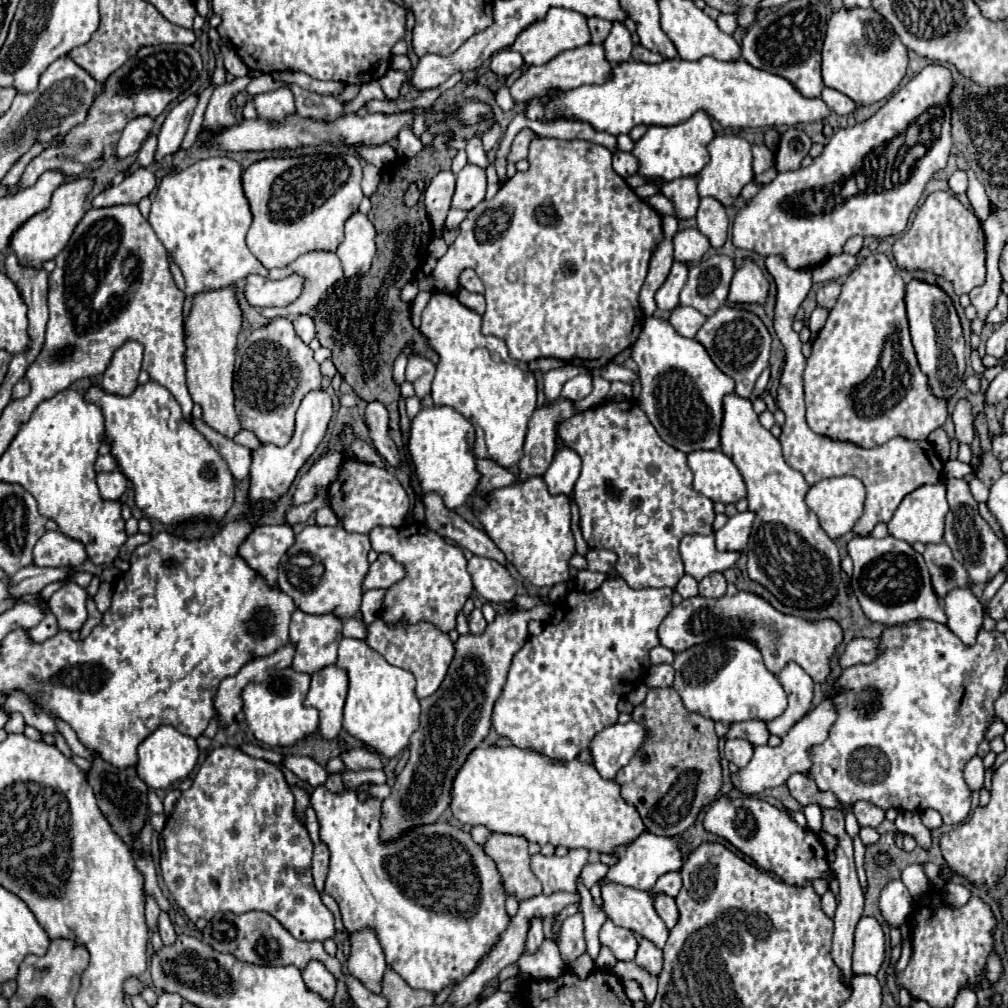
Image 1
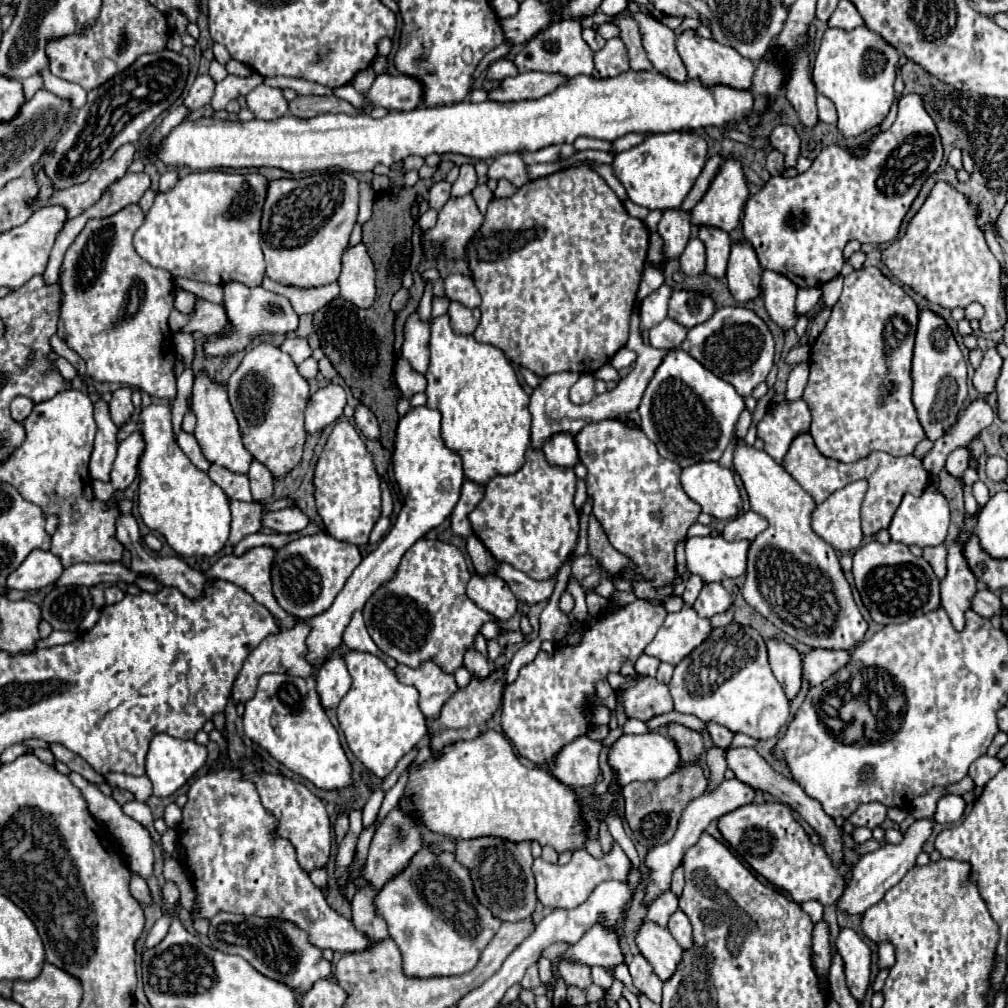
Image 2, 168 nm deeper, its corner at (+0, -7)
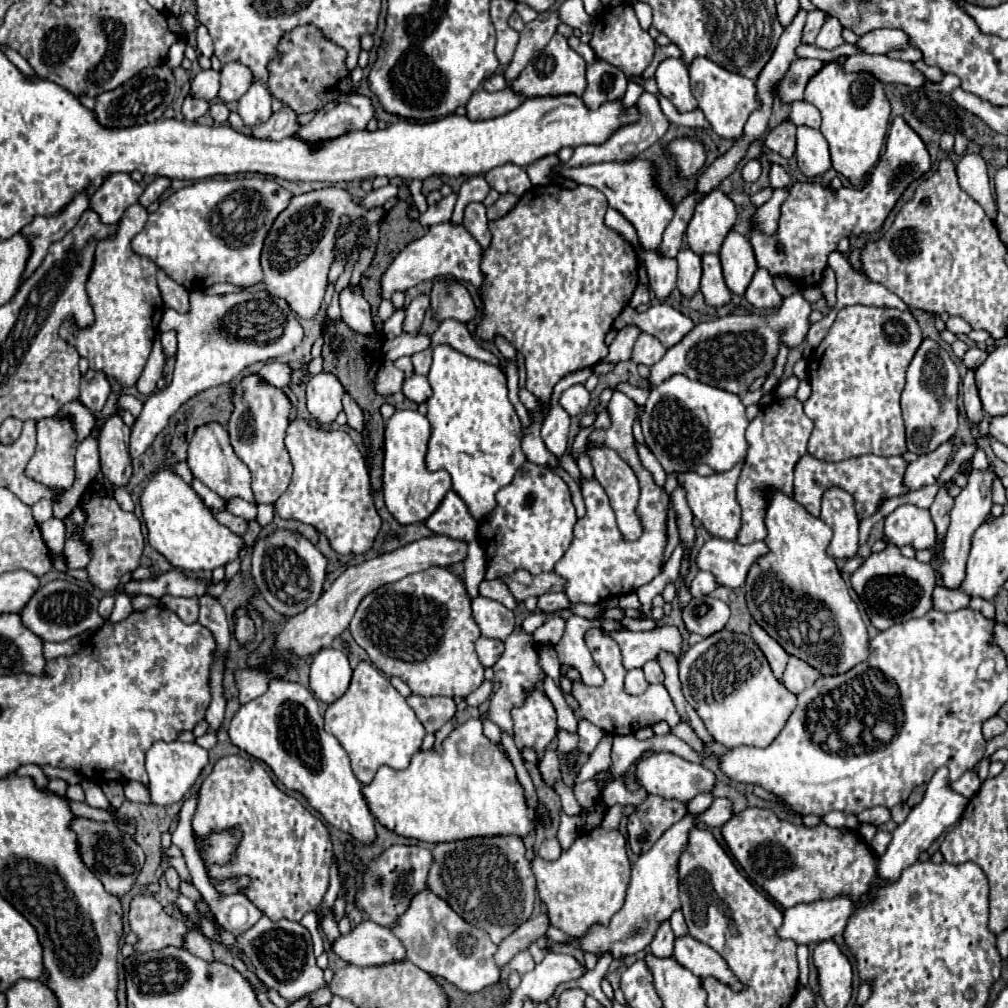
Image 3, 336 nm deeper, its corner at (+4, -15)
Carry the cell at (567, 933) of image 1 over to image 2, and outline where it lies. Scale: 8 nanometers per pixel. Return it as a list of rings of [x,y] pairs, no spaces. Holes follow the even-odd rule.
[[[562,959],[562,962],[558,965],[558,973],[566,981],[566,985],[576,985],[576,987],[586,989],[592,983],[590,967],[582,965],[582,963],[572,963],[568,959]]]

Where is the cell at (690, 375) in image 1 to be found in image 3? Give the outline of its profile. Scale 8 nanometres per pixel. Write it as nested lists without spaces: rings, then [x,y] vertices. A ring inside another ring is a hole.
[[[674,375],[652,387],[642,415],[642,433],[648,449],[656,455],[664,471],[686,471],[692,465],[706,463],[716,473],[726,473],[746,459],[746,411],[738,395],[692,381],[686,375]]]

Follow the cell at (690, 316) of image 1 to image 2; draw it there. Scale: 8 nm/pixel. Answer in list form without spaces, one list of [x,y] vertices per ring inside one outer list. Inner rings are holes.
[[[668,317],[650,329],[650,345],[656,349],[666,349],[666,351],[678,349],[682,341],[686,339],[686,335],[688,335],[688,329]]]

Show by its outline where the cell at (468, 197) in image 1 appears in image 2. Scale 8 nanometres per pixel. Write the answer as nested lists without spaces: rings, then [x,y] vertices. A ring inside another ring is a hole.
[[[470,193],[462,197],[452,197],[438,213],[436,227],[424,233],[422,243],[426,245],[428,251],[432,251],[434,245],[444,243],[442,255],[458,259],[460,255],[466,253],[468,239],[478,231],[482,221],[484,215],[476,207],[476,201]]]

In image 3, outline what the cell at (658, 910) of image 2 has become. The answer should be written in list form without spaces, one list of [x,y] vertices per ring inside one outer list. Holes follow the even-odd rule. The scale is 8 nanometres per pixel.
[[[662,923],[660,925],[660,931],[656,933],[654,941],[650,943],[650,951],[654,957],[672,957],[674,955],[674,933],[670,929],[670,923]]]

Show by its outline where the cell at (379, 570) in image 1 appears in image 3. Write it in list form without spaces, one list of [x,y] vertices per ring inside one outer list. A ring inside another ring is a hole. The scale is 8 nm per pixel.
[[[396,411],[384,429],[384,475],[382,475],[382,493],[388,511],[396,517],[398,523],[422,523],[436,507],[440,499],[450,489],[450,475],[446,471],[430,473],[426,469],[424,457],[430,439],[430,421],[418,411]]]

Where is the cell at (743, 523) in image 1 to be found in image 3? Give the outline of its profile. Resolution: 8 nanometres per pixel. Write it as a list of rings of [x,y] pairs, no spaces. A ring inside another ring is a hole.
[[[796,397],[774,399],[750,421],[746,439],[748,455],[738,477],[738,503],[742,507],[742,529],[736,537],[738,543],[762,541],[766,537],[764,515],[768,507],[768,491],[782,491],[792,497],[794,493],[794,465],[806,455],[806,443],[810,439],[814,423],[804,415],[802,403]]]

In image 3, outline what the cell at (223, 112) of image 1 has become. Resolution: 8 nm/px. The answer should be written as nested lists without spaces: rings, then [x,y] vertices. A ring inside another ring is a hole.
[[[230,61],[222,67],[222,77],[220,77],[220,93],[218,97],[228,103],[228,101],[238,101],[254,83],[252,71],[242,65],[240,61]]]

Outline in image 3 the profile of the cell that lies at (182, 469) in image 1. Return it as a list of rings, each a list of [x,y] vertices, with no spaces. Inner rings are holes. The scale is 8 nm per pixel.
[[[164,469],[154,475],[140,497],[144,523],[148,527],[150,545],[160,551],[170,565],[184,571],[212,571],[238,559],[244,539],[220,525],[196,491],[186,485],[174,471]]]

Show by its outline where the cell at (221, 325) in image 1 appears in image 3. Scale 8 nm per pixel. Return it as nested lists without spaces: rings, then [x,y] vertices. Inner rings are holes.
[[[210,423],[210,425],[196,429],[192,443],[188,447],[188,467],[198,481],[202,481],[208,489],[218,493],[224,501],[242,497],[242,499],[254,503],[252,489],[250,489],[250,471],[248,471],[248,467],[244,467],[244,463],[232,451],[232,445],[228,441],[228,431],[222,425]]]

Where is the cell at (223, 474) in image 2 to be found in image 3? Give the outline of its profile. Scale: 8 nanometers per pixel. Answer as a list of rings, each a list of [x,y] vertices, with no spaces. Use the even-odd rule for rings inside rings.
[[[230,499],[228,505],[226,505],[226,509],[228,509],[232,515],[236,515],[236,517],[246,519],[248,523],[252,523],[252,521],[256,519],[256,505],[254,505],[254,503],[248,503],[248,501],[244,501],[244,499]]]

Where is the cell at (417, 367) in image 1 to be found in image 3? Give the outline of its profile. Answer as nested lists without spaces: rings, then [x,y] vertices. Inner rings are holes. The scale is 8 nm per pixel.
[[[424,293],[412,299],[412,303],[406,309],[406,321],[404,321],[404,331],[406,333],[410,333],[410,335],[416,335],[418,333],[428,305],[430,305],[430,299]]]

